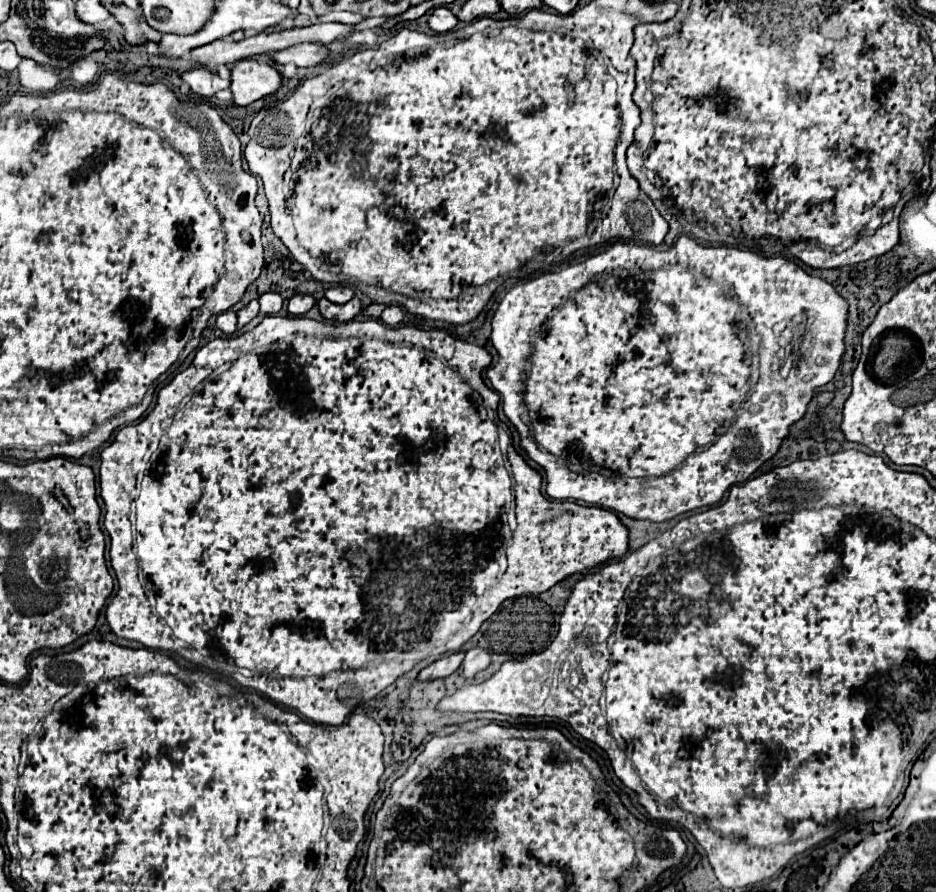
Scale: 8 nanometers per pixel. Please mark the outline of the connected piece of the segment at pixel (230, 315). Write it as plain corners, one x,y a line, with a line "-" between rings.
233,311
221,313
221,315
217,317
217,327
219,327
223,333
227,333
227,335
235,333
235,329
237,329
237,317
235,317
235,313
233,313

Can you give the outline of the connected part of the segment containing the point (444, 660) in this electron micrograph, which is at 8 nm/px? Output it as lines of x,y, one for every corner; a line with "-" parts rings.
459,651
459,653
451,653
447,657
441,657
439,661
427,665
421,673
419,673
419,681
431,681
431,679
437,679
437,677
447,677
451,673
455,673
459,669
459,665
463,663
463,657
465,653

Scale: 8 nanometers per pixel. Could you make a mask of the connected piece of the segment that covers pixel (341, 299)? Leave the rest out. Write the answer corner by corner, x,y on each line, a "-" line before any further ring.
345,285
331,287
331,289
327,289
327,291
325,291
325,299
329,299
331,303
337,303
337,305
347,303
351,297
353,297
353,291
351,291
349,287
345,287

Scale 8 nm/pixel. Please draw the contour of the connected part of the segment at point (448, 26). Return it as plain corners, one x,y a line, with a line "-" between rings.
437,7
437,9
433,9
427,25
435,33
447,33
447,31
451,31
457,25
457,17
447,7

